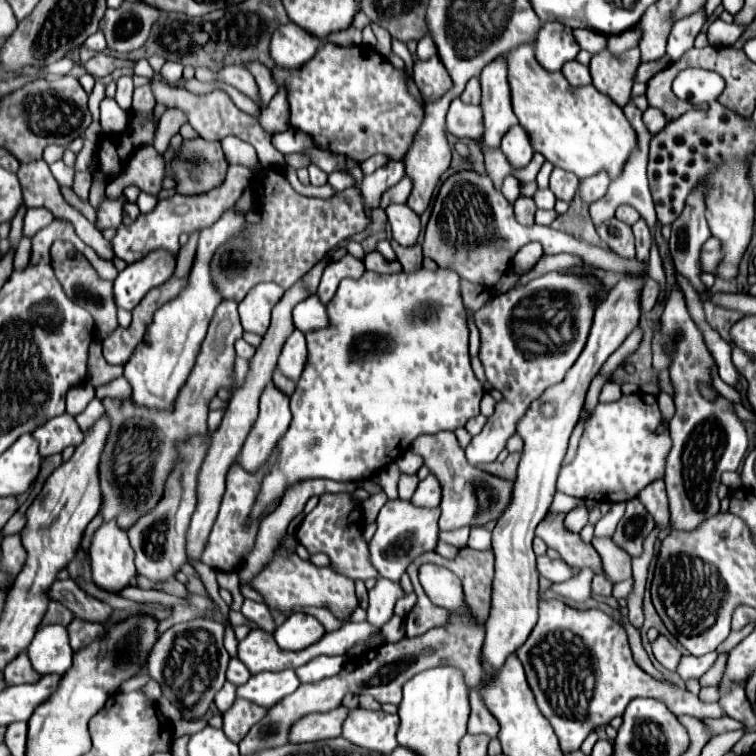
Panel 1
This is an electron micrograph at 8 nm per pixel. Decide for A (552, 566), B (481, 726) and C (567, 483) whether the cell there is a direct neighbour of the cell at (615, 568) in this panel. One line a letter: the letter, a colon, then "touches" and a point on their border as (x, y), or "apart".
A: apart
B: apart
C: apart

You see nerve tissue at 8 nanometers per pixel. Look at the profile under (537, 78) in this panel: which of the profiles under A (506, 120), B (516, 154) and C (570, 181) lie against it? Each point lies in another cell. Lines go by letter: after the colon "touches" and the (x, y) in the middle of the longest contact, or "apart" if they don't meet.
A: touches (510, 90)
B: touches (529, 135)
C: touches (569, 171)

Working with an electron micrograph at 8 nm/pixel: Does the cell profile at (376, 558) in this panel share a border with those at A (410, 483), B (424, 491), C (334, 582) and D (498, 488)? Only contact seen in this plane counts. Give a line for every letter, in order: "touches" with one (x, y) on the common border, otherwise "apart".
A: touches (403, 499)
B: touches (422, 507)
C: apart
D: touches (438, 519)

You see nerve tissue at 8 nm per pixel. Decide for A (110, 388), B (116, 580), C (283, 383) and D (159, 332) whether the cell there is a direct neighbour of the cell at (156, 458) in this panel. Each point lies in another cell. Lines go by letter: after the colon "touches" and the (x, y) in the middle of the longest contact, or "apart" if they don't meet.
A: touches (116, 397)
B: touches (116, 522)
C: apart
D: touches (188, 375)

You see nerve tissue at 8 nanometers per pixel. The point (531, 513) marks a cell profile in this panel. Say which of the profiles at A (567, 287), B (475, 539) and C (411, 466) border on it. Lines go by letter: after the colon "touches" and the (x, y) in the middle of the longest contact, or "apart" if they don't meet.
A: touches (563, 376)
B: touches (491, 540)
C: apart

